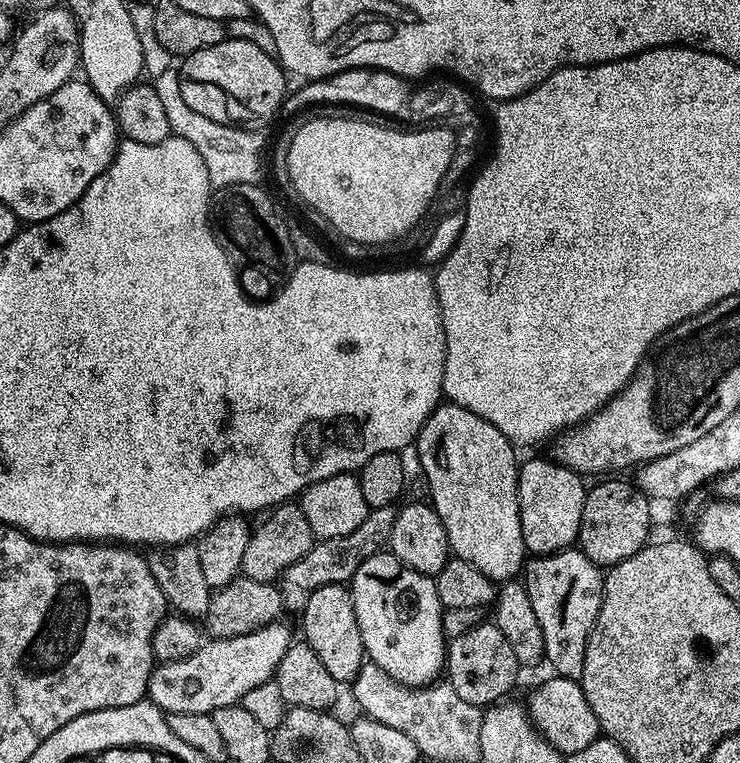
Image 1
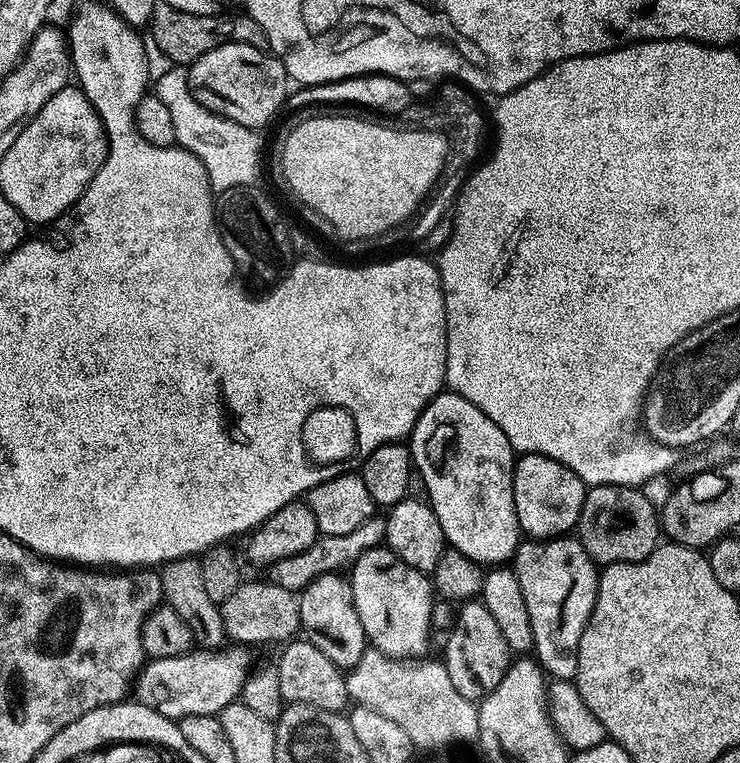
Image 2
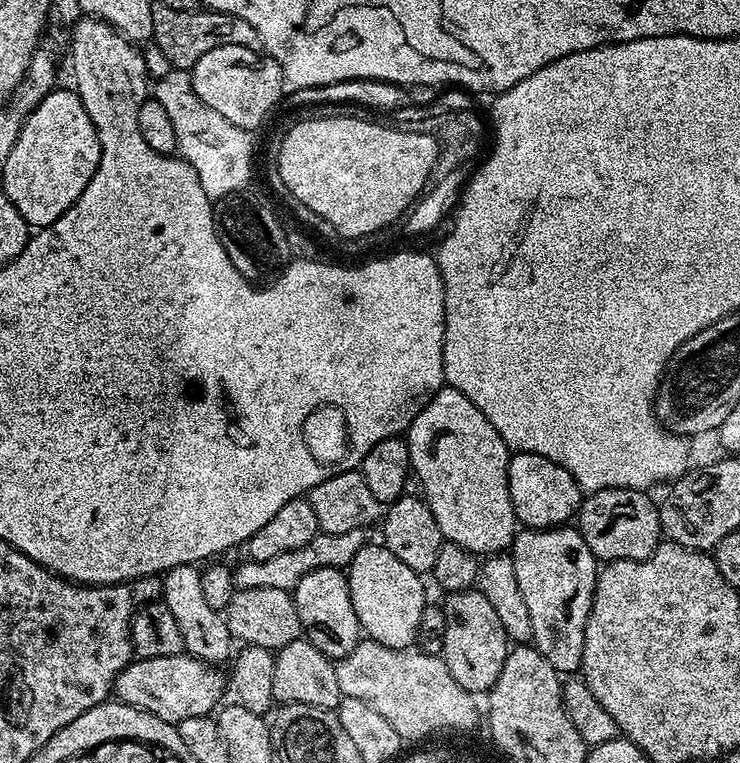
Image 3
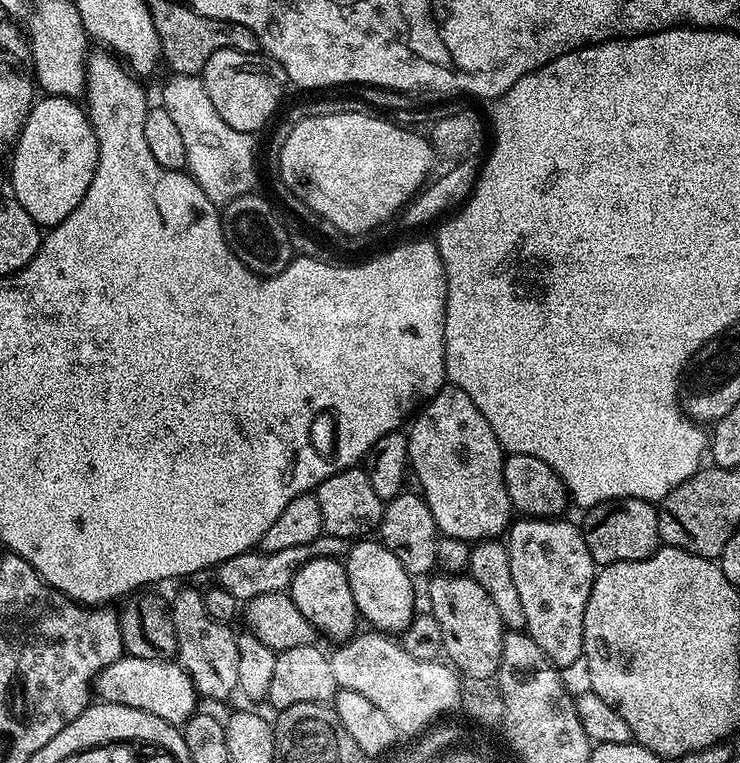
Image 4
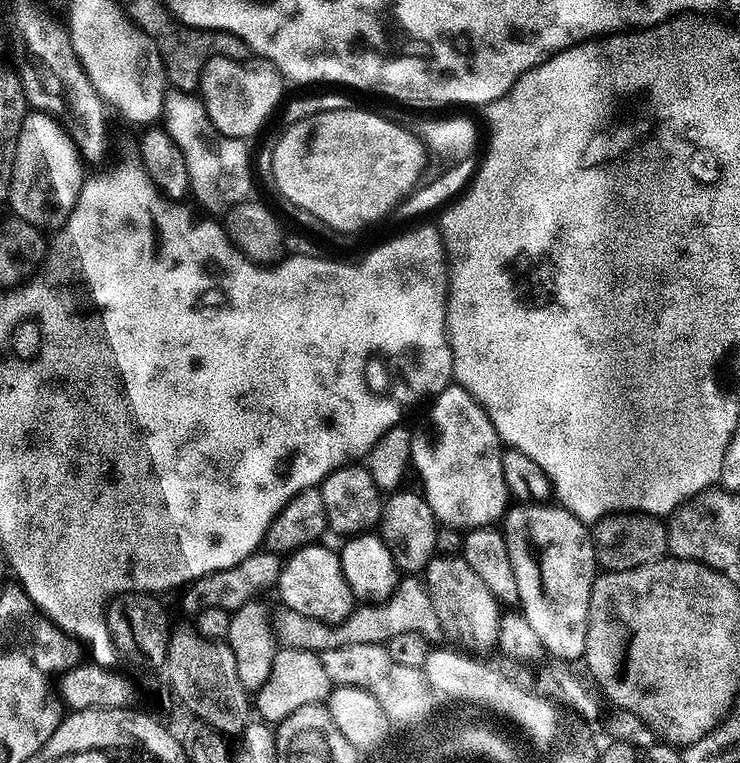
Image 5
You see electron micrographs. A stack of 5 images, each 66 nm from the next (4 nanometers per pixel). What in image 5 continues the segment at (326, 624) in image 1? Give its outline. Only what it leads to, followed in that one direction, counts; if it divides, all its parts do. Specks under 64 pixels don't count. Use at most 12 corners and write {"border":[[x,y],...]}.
{"border":[[307,544],[283,561],[279,603],[341,624],[358,604],[339,551]]}

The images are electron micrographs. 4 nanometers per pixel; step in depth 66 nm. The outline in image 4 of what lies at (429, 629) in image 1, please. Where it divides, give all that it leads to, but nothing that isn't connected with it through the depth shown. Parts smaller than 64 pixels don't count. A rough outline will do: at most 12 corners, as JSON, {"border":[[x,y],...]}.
{"border":[[376,538],[347,549],[357,613],[400,634],[416,608],[414,578]]}

